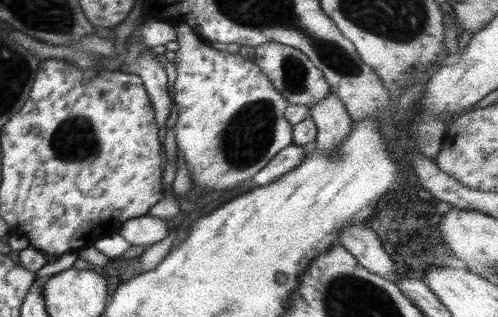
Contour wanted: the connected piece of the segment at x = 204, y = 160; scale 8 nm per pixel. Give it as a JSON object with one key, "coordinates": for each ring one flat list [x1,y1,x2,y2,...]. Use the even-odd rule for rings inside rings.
{"coordinates":[[186,23,175,24,179,48,174,64,177,78,174,84,174,104,179,108,174,127,177,148,184,152,192,182,202,188,225,190,252,178,278,151,292,145,293,125,285,117,287,99,268,79,254,60,228,51,214,49]]}

